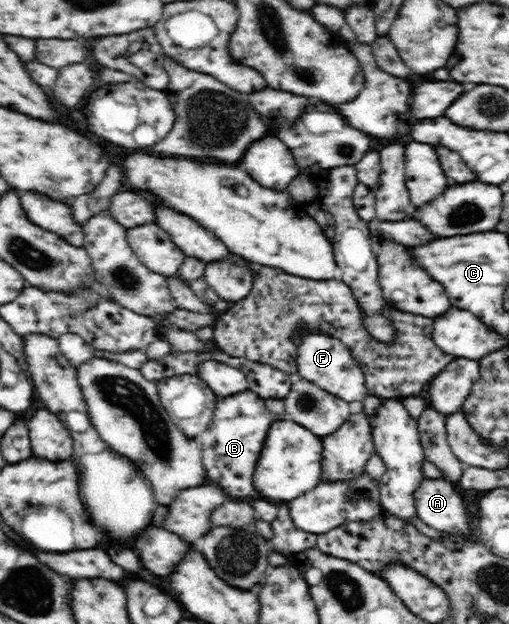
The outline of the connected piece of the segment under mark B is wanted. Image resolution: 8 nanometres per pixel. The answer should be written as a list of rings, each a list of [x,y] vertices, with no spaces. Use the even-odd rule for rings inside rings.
[[[240,392],[240,396],[228,396],[228,400],[216,402],[216,412],[212,424],[200,436],[203,465],[222,491],[228,492],[231,499],[240,500],[256,492],[252,488],[252,474],[256,468],[256,458],[264,448],[264,440],[272,426],[272,416],[264,400],[254,392]],[[238,496],[238,498],[232,498]]]

